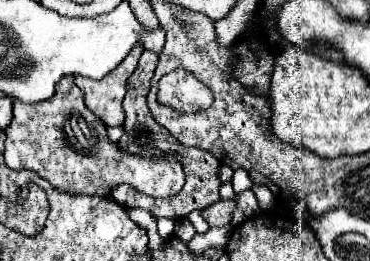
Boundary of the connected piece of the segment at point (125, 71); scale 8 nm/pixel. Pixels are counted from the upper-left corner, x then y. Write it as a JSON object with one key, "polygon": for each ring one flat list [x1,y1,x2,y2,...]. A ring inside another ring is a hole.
{"polygon":[[133,46,129,56,125,58,125,62,121,62,121,66,117,66,117,70,109,72,101,80,75,76,75,84,85,94,87,108,95,116,99,116,107,126,121,126,125,120,125,110,121,104,127,94,127,80,133,74,141,54,143,54,141,46]]}

